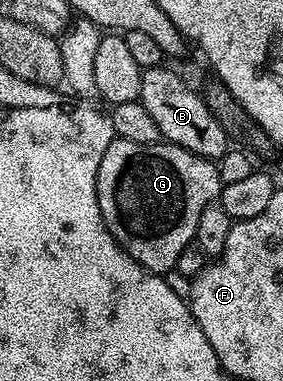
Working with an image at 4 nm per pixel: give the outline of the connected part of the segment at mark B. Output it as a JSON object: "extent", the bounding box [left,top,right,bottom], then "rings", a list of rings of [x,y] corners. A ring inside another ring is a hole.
{"extent":[141,64,231,159],"rings":[[[164,64],[141,74],[141,102],[158,125],[162,138],[170,145],[178,145],[200,157],[220,159],[231,142],[218,117],[207,107],[204,96],[196,93],[173,69]]]}

